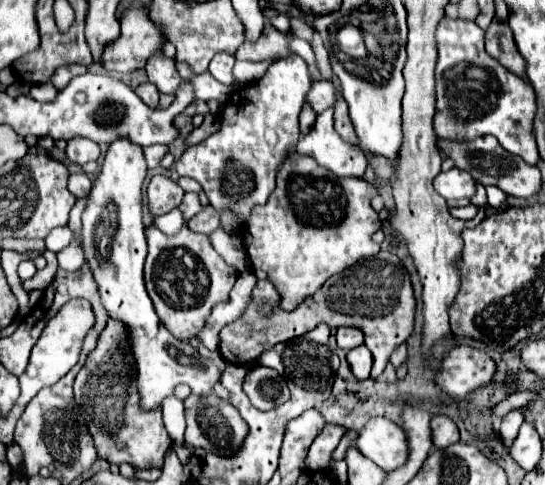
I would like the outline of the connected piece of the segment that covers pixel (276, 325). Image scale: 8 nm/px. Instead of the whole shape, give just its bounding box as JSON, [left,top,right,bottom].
[219,251,415,380]

